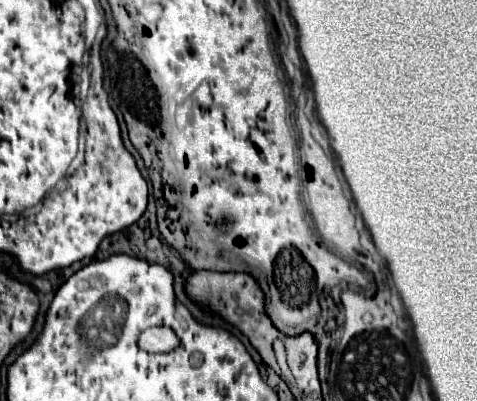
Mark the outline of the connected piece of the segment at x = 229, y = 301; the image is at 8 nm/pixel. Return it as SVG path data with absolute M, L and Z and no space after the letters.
M198 270L188 278L186 284L188 296L200 304L208 304L214 312L222 314L224 320L228 320L230 324L238 326L238 330L242 334L248 336L248 340L252 342L252 346L260 352L260 356L264 358L264 362L274 368L278 374L282 374L274 350L272 350L272 336L270 336L270 328L276 328L270 320L270 316L266 314L266 304L264 304L264 292L260 290L260 284L256 282L256 278L252 278L250 274L238 274L238 272L228 272L228 274L220 274L220 272L204 272Z

